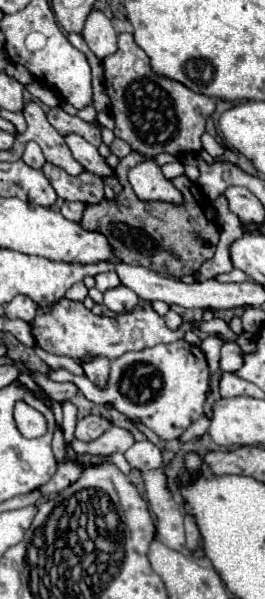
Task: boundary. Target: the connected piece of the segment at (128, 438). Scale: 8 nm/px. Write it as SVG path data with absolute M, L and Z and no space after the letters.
M112 426L112 430L108 430L106 434L102 434L96 442L80 442L80 440L72 440L72 448L76 454L114 454L114 452L124 452L134 444L134 436L132 432Z

